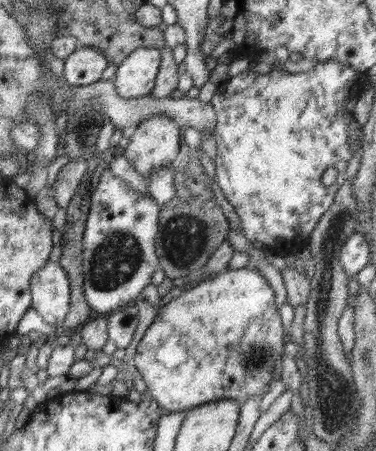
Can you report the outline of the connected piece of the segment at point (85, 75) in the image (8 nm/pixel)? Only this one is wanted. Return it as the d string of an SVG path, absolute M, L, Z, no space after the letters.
M78 45L76 49L64 60L65 81L71 86L87 86L102 79L102 72L108 67L106 56L92 46Z

